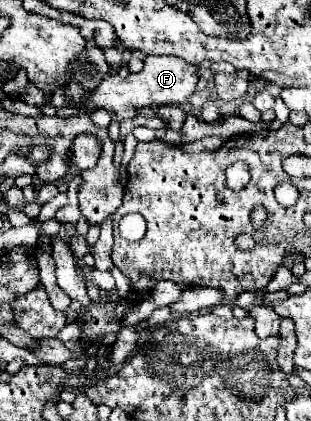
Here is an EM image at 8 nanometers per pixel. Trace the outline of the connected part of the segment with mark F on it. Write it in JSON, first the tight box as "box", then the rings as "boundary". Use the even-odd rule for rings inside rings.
{"box":[66,57,198,123],"boundary":[[[146,57],[144,59],[144,69],[140,73],[130,73],[128,77],[120,77],[120,75],[106,75],[100,85],[88,93],[88,97],[82,97],[86,91],[78,81],[72,81],[66,87],[66,95],[72,97],[74,109],[92,113],[98,109],[106,109],[110,113],[112,119],[116,119],[118,123],[126,121],[126,119],[134,119],[138,115],[138,109],[142,107],[160,107],[160,105],[180,105],[182,101],[186,101],[196,87],[198,81],[198,65],[180,61],[178,57]]]}

